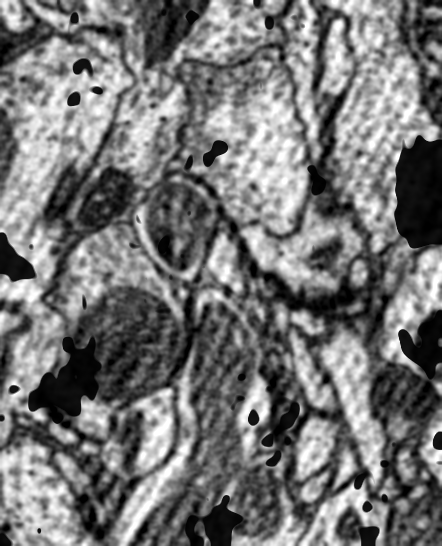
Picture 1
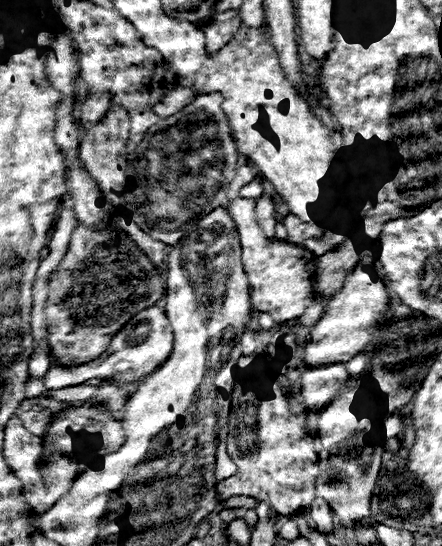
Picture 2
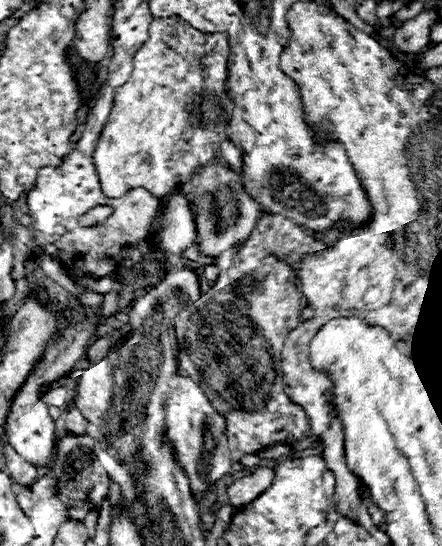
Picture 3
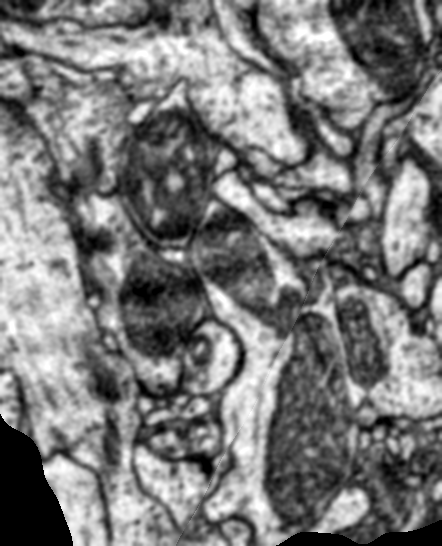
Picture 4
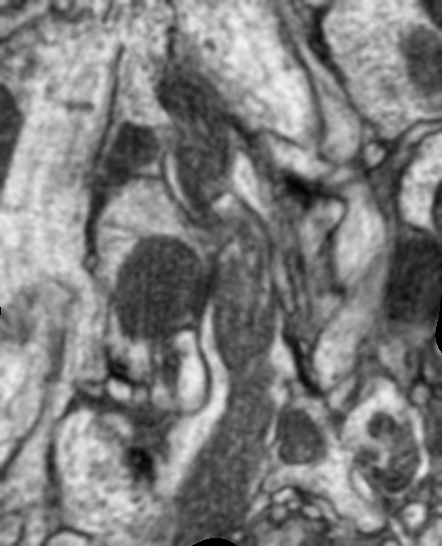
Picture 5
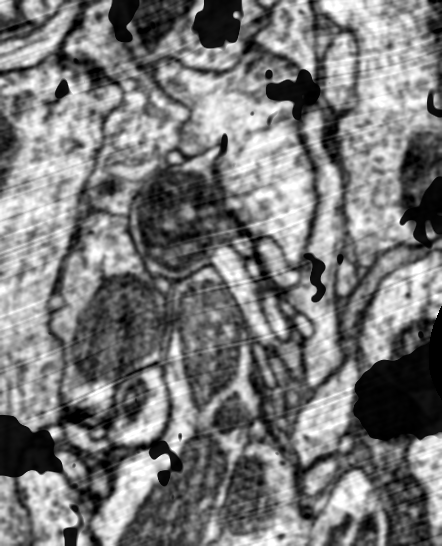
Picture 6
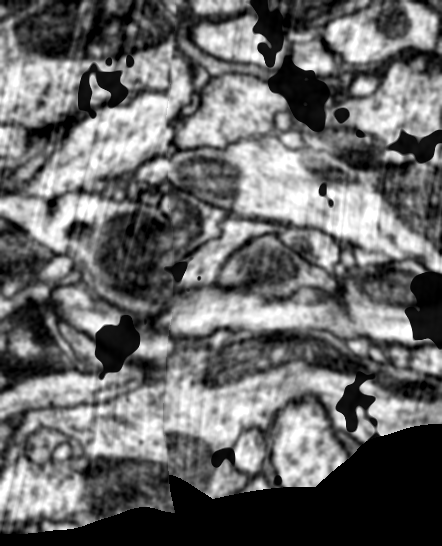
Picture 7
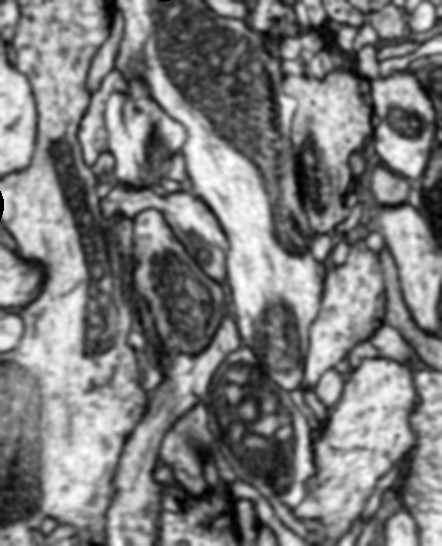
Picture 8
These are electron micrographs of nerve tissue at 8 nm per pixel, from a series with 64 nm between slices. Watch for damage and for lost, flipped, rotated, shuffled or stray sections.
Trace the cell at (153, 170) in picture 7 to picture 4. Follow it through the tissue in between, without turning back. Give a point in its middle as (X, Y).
(268, 194)

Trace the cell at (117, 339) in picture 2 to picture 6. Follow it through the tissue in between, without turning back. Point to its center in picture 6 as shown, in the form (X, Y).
(143, 407)

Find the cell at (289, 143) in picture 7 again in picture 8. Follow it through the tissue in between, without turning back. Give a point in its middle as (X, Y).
(323, 246)

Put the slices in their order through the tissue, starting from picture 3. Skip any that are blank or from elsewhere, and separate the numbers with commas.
3, 1, 5, 6, 4, 2, 8, 7

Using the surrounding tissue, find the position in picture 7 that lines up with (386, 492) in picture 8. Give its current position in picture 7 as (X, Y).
(48, 144)

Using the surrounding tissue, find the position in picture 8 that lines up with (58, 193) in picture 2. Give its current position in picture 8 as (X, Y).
(142, 398)

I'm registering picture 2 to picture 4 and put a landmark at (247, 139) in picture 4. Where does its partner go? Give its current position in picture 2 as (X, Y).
(275, 174)

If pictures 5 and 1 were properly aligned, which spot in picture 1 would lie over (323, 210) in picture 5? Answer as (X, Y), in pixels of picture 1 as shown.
(306, 315)

